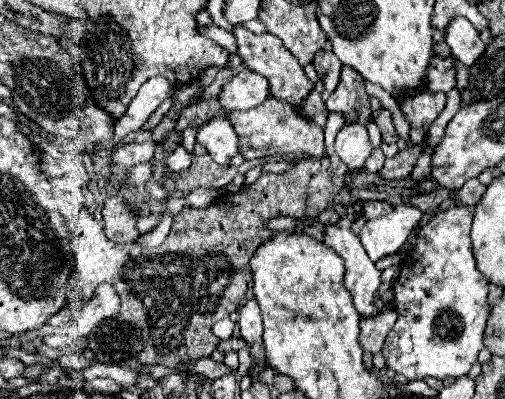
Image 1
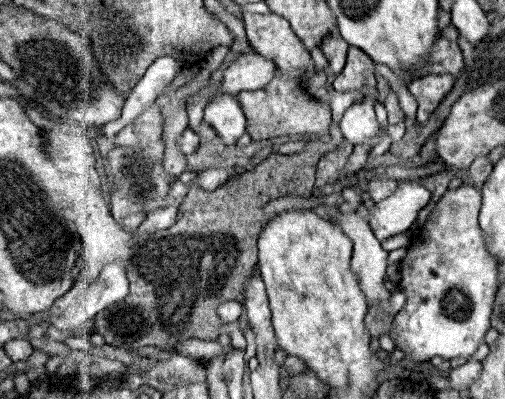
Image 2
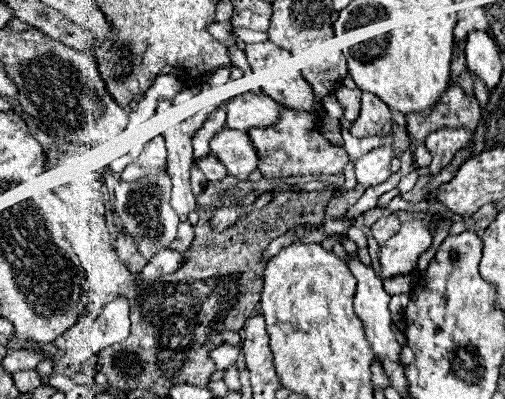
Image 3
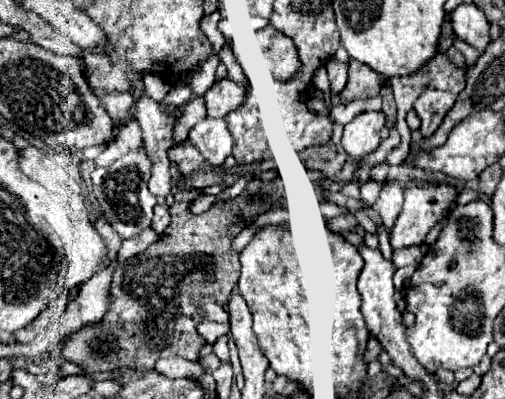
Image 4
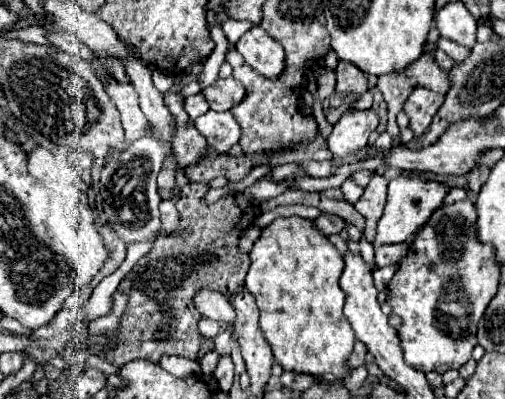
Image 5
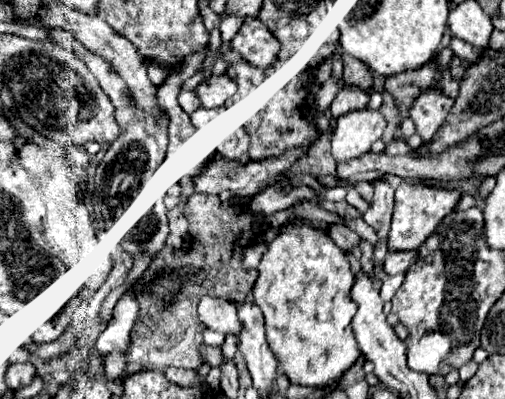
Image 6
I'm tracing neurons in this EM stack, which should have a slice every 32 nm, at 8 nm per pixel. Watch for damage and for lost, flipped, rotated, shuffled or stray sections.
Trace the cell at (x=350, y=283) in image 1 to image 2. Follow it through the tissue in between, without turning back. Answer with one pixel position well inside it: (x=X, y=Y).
(x=370, y=261)

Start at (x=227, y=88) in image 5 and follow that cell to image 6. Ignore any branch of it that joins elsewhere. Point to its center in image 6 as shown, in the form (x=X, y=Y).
(x=213, y=92)

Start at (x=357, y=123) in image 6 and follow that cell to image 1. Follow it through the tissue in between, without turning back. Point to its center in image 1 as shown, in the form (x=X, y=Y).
(x=353, y=146)

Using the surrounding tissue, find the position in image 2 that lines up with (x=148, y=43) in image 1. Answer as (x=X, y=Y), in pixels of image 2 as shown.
(x=155, y=25)

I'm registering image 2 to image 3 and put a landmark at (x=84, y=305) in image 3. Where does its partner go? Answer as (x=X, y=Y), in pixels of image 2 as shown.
(x=79, y=270)

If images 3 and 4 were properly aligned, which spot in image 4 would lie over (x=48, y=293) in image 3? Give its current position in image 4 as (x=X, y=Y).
(x=25, y=275)

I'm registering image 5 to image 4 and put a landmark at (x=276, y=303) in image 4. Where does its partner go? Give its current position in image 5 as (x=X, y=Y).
(x=286, y=299)

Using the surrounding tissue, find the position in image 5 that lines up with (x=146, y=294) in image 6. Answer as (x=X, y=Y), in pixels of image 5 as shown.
(x=139, y=285)

